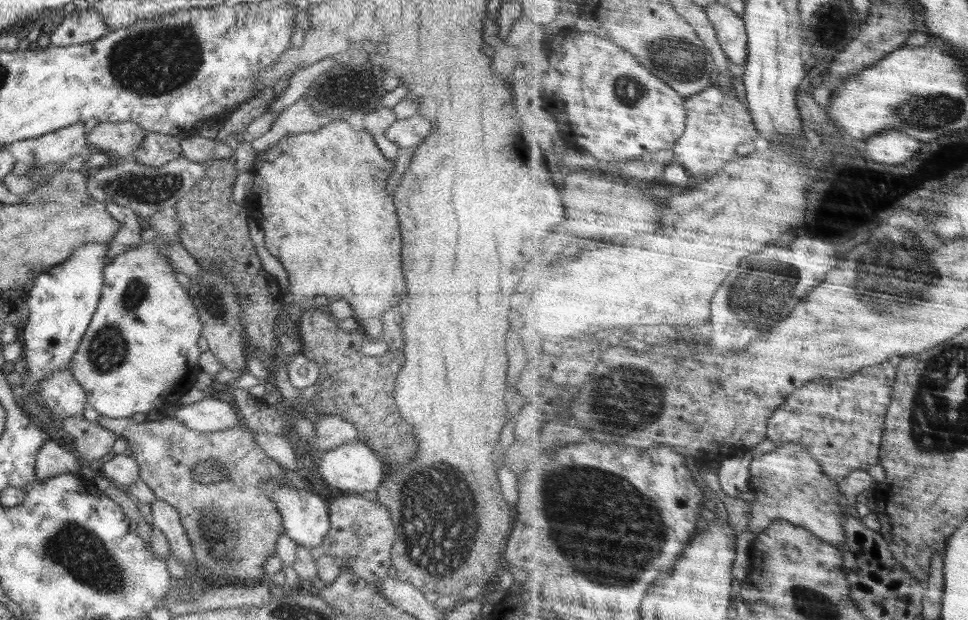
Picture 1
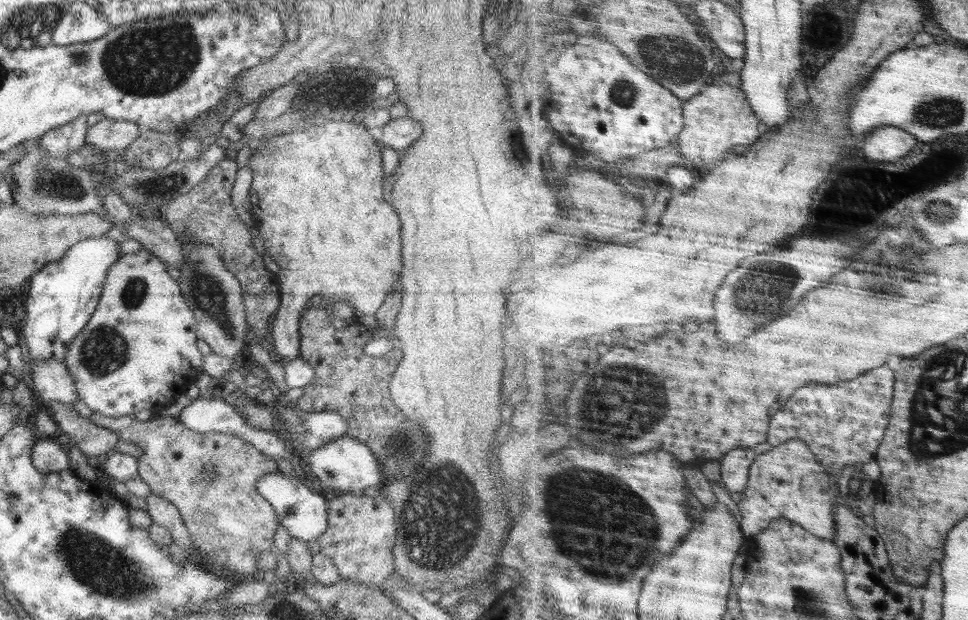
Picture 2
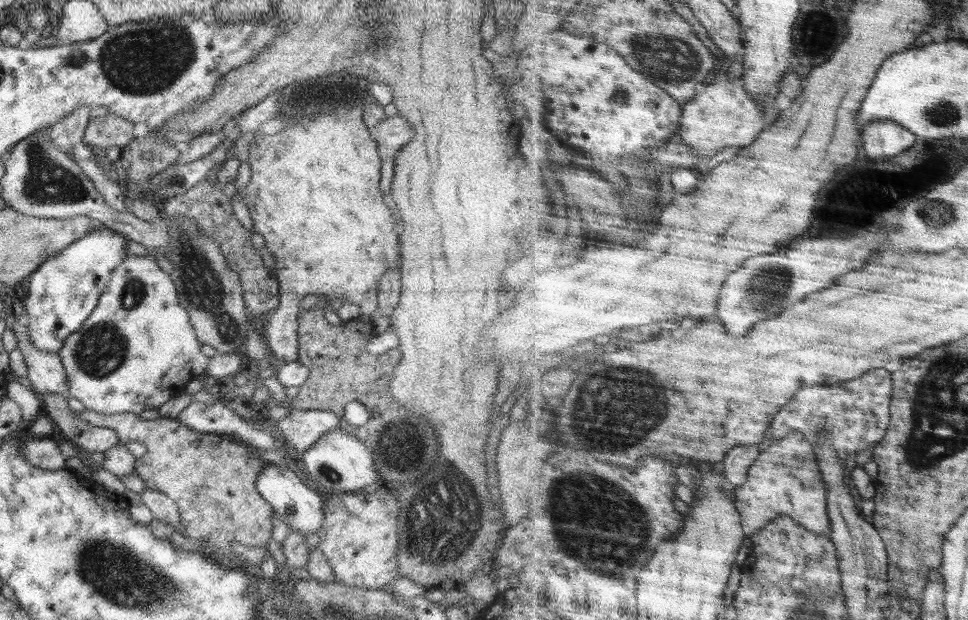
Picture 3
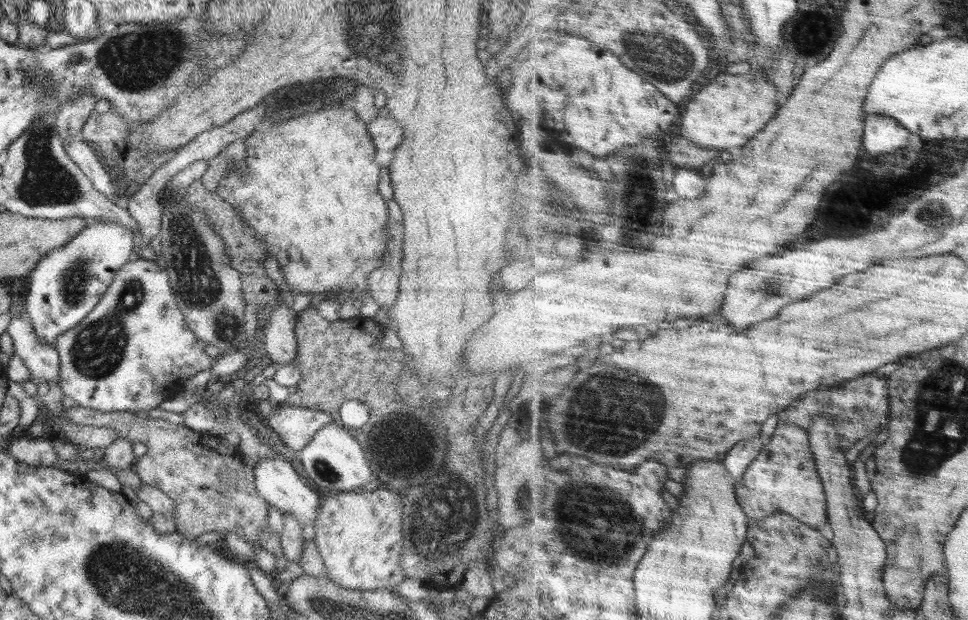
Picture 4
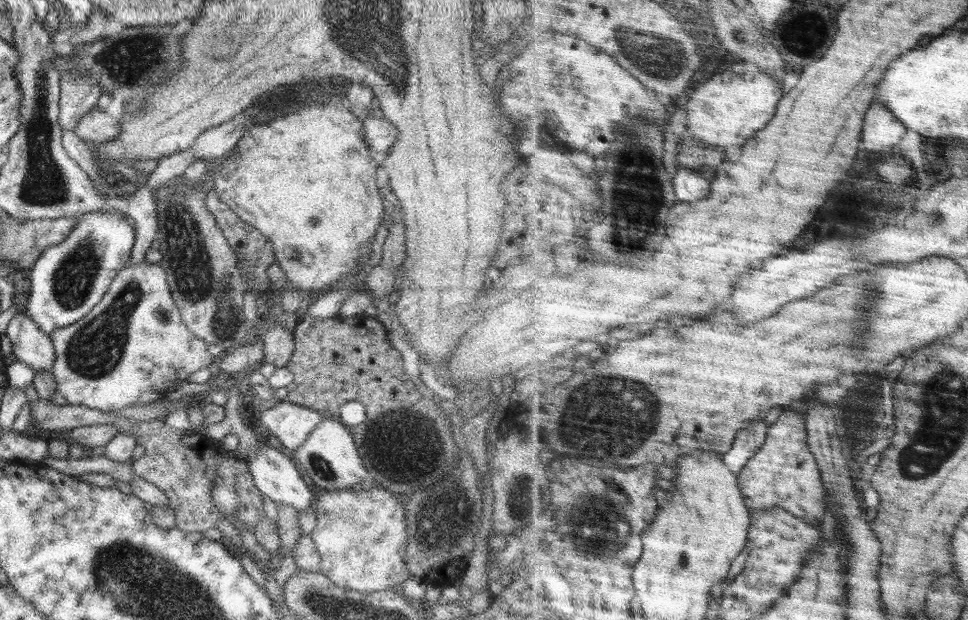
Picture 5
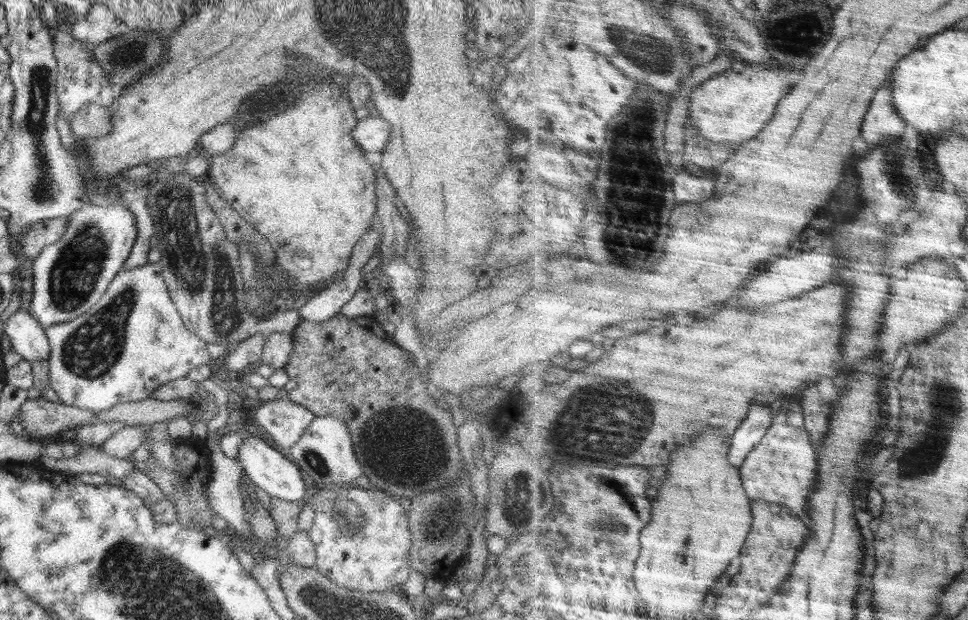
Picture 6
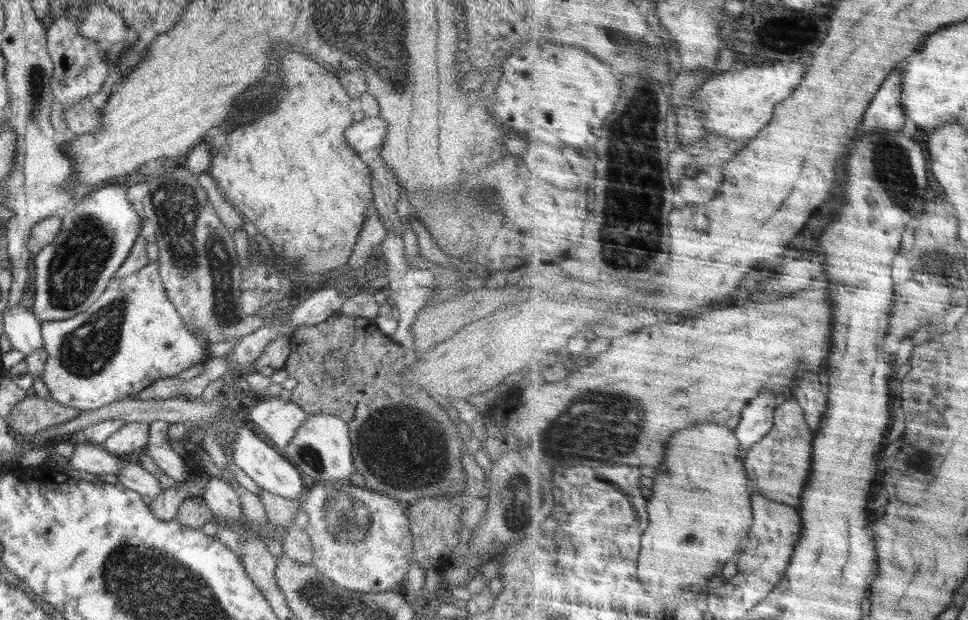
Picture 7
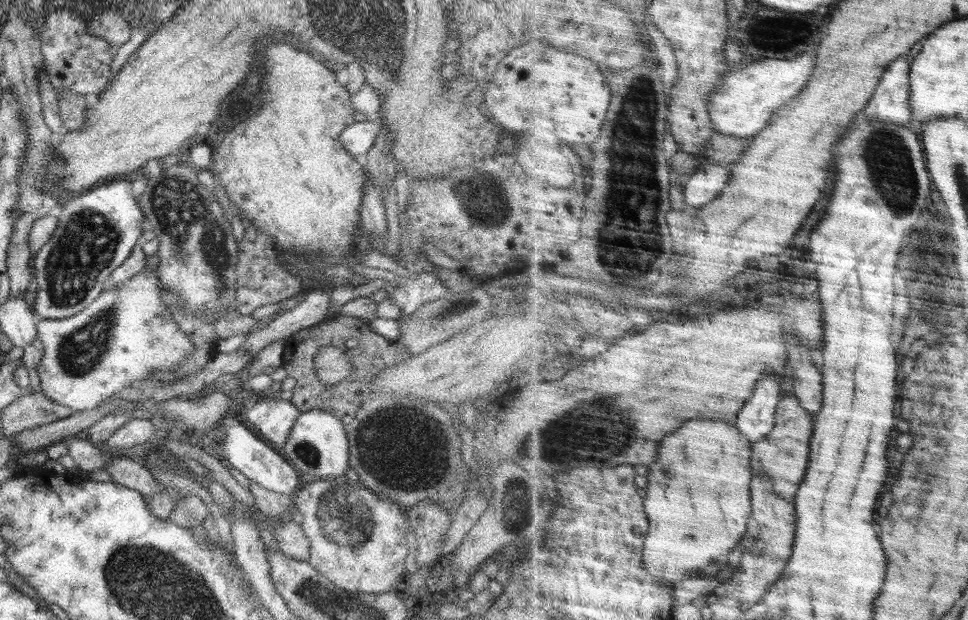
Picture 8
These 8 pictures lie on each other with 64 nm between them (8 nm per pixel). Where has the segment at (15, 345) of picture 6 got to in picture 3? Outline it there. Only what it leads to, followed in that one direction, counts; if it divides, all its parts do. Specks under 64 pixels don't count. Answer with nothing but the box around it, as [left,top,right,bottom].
[6,316,69,400]

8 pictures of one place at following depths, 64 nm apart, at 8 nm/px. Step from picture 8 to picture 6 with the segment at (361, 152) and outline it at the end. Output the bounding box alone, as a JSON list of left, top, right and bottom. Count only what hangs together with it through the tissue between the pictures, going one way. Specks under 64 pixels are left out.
[352,117,392,154]

